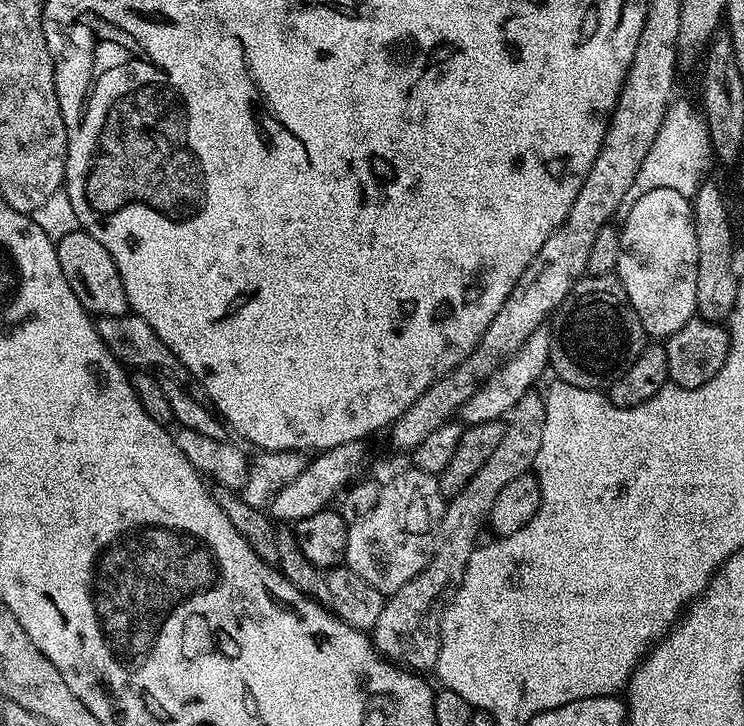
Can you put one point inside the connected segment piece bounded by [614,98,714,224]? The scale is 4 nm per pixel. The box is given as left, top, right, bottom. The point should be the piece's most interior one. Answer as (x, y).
(681, 153)

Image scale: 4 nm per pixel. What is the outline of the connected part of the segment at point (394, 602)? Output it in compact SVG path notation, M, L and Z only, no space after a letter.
M529 390L518 398L508 413L504 436L498 442L490 458L470 478L457 496L445 503L440 519L440 531L430 562L402 590L391 593L378 614L378 622L371 629L373 645L383 659L409 672L428 674L435 669L440 649L440 618L446 601L456 591L466 574L466 562L478 546L480 531L485 531L488 515L494 502L514 478L529 475L535 469L538 449L542 446L542 430L546 427L544 397L536 390Z

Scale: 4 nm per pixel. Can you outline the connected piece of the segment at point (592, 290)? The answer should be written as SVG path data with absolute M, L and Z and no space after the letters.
M614 274L611 276L585 275L577 282L564 299L551 321L550 354L548 362L555 379L570 382L570 386L579 388L595 388L607 390L634 362L640 357L646 347L646 333L642 322L638 322L638 314L634 314L634 306L630 306L630 298L626 298L626 290L622 282Z

